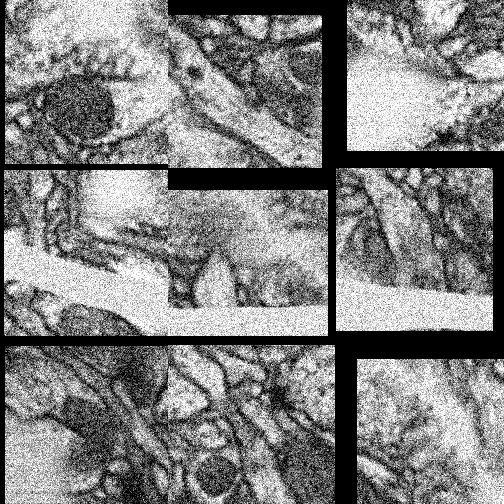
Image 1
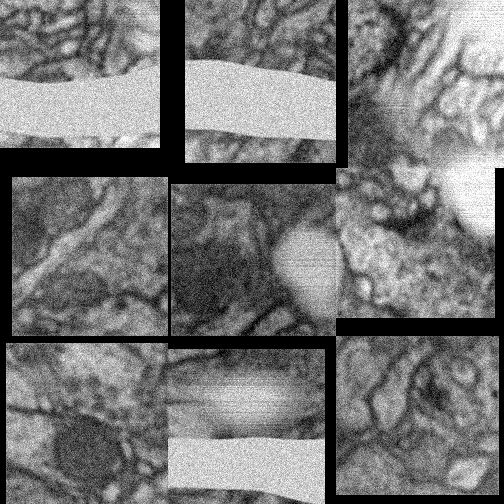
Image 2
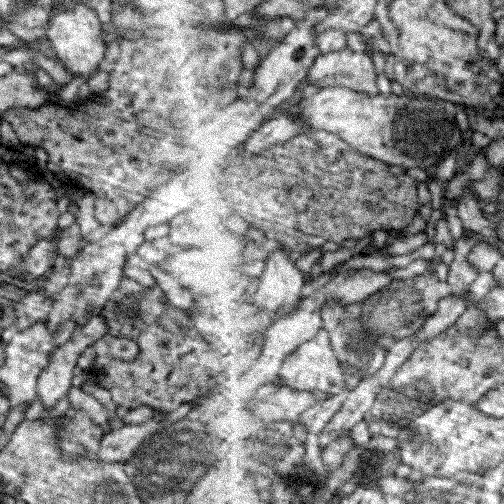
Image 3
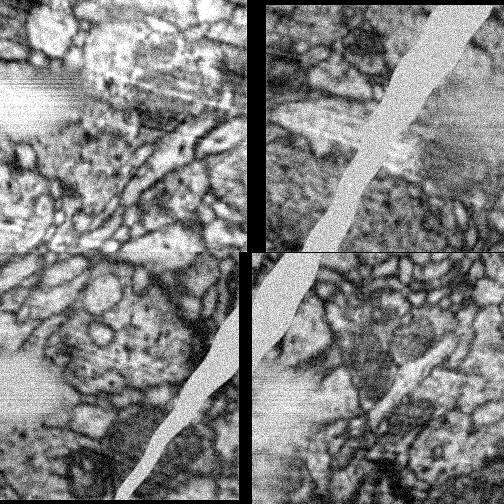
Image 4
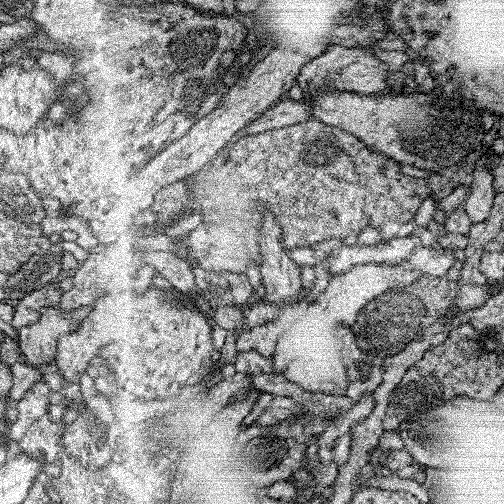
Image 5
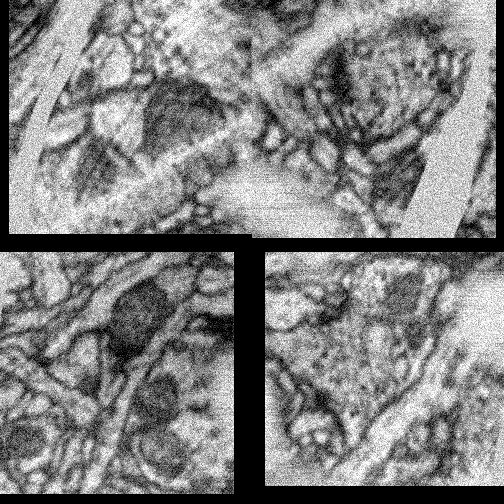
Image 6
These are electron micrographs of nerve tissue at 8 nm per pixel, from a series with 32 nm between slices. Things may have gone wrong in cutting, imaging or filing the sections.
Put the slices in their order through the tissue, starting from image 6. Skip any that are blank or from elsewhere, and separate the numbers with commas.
6, 5, 1, 3, 2, 4

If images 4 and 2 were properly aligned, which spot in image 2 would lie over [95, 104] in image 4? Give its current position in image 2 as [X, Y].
[445, 245]

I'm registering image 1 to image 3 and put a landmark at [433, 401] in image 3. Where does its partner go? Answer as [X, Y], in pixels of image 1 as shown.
[65, 421]

